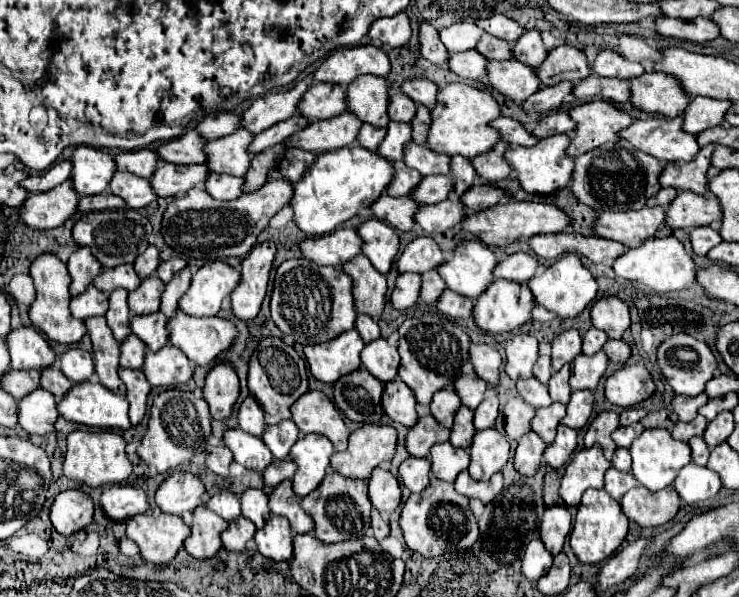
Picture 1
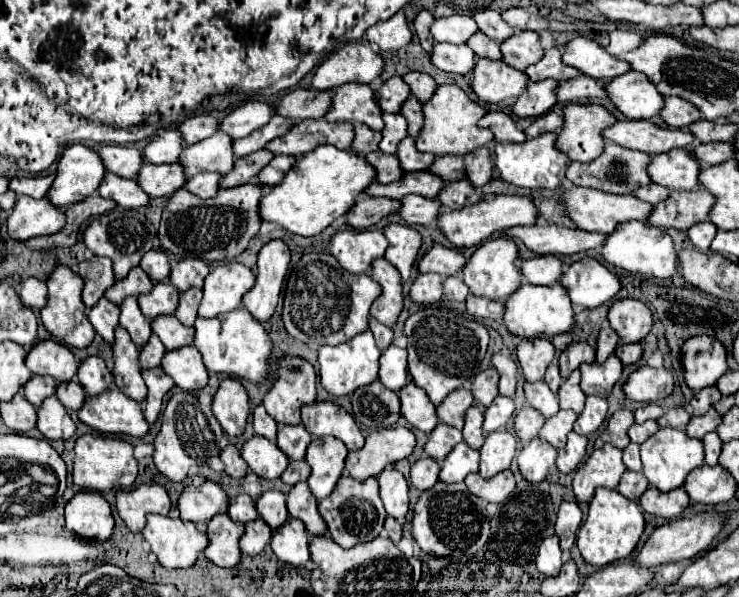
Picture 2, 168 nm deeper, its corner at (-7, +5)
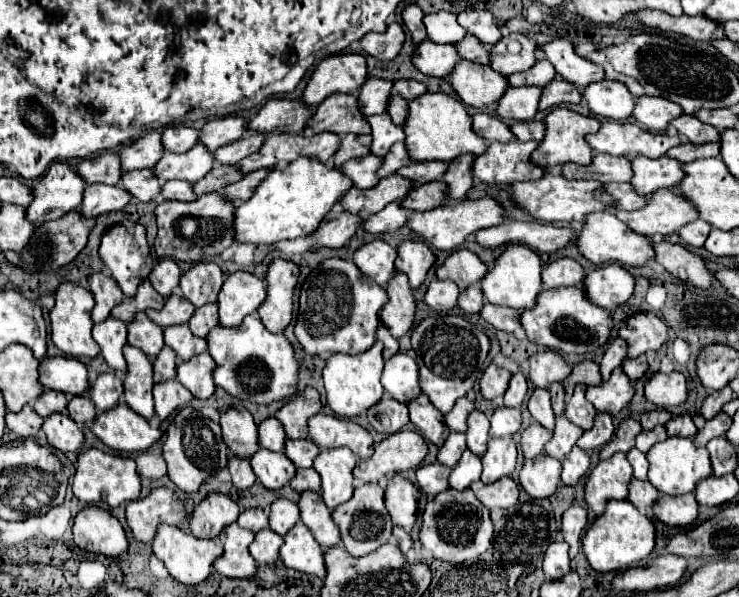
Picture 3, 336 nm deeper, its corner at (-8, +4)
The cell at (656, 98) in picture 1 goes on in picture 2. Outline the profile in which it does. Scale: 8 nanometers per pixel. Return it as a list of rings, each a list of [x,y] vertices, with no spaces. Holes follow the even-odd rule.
[[[629,71],[607,83],[615,107],[629,119],[651,119],[665,107],[665,97],[655,89],[645,73]]]

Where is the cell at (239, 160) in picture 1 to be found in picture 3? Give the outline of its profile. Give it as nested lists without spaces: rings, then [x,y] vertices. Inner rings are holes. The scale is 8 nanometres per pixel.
[[[196,144],[192,150],[182,154],[164,152],[156,166],[152,168],[152,172],[158,180],[198,182],[200,178],[206,176],[206,172],[210,172],[212,164],[214,156],[202,144]]]

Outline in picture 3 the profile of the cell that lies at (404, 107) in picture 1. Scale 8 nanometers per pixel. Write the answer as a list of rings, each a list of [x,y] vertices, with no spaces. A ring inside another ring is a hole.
[[[366,78],[366,82],[360,86],[358,92],[358,106],[364,116],[372,114],[384,114],[386,102],[390,98],[392,84],[378,78]]]

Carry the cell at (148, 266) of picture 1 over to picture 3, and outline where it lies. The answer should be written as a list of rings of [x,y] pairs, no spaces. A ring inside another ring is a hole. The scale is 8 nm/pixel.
[[[160,260],[154,268],[152,268],[152,272],[150,272],[150,284],[154,286],[154,290],[162,296],[162,298],[168,298],[174,290],[176,290],[176,286],[178,286],[178,282],[180,282],[180,270],[178,270],[178,266],[176,266],[176,262],[174,260]]]

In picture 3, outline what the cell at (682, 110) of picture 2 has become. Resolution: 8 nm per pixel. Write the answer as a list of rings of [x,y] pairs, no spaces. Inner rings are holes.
[[[638,96],[634,104],[632,116],[644,124],[648,130],[662,132],[666,130],[668,122],[672,118],[678,118],[682,114],[680,106],[674,106],[674,102],[666,98],[656,98],[656,96]]]

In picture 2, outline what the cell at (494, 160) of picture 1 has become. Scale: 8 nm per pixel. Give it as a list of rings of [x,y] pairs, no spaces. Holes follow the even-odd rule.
[[[481,147],[465,155],[465,171],[475,187],[483,187],[493,179],[493,155],[491,149]]]

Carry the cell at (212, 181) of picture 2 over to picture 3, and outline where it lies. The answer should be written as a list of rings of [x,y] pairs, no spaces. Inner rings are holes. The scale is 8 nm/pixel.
[[[162,182],[160,186],[160,196],[164,200],[194,200],[196,194],[192,192],[192,184],[190,182]]]

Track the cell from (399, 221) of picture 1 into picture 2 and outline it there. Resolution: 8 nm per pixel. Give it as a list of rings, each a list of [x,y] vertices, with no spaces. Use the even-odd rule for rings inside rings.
[[[361,195],[357,199],[357,205],[353,205],[353,211],[349,211],[347,223],[353,225],[353,229],[361,231],[361,229],[367,229],[367,227],[379,223],[383,217],[395,215],[397,209],[401,209],[401,201],[397,201],[397,199]]]

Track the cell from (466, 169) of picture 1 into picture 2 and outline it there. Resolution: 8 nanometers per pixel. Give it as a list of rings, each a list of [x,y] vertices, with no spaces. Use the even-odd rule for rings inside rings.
[[[437,157],[437,163],[433,163],[429,171],[441,175],[445,183],[453,183],[465,177],[465,161],[463,157]]]

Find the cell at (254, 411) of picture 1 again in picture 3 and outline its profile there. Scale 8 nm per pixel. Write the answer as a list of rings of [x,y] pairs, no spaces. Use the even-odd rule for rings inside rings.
[[[266,418],[260,428],[260,446],[272,452],[282,452],[284,450],[284,442],[286,442],[286,434],[284,434],[284,426],[280,424],[278,418]]]

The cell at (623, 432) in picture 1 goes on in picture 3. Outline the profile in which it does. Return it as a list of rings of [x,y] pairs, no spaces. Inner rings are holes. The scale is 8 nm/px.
[[[656,426],[654,430],[644,430],[638,438],[636,438],[636,448],[640,452],[648,452],[654,444],[666,440],[668,434],[666,434],[666,428],[664,426]]]

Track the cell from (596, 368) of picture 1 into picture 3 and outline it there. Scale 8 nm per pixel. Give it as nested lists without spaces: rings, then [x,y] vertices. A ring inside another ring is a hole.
[[[622,368],[614,370],[608,382],[602,382],[602,386],[590,386],[586,392],[586,398],[596,406],[598,412],[606,414],[618,414],[622,408],[630,404],[634,396],[634,386],[626,374],[622,374]]]

